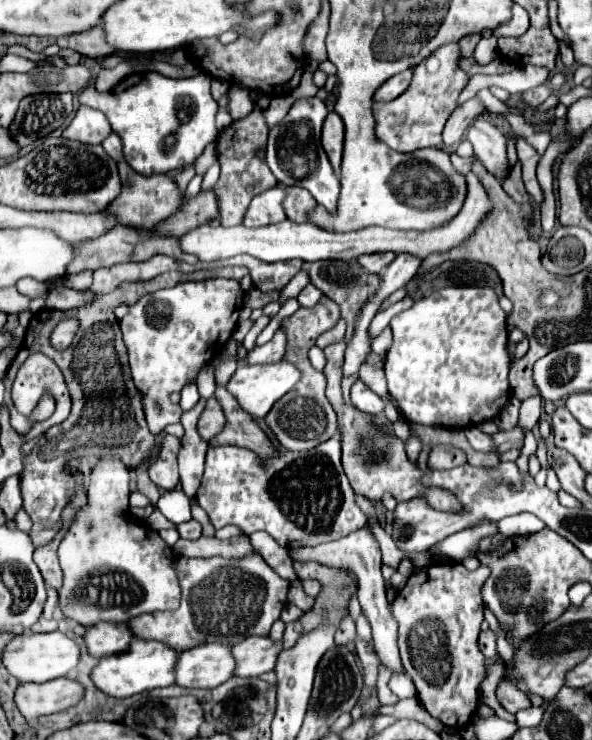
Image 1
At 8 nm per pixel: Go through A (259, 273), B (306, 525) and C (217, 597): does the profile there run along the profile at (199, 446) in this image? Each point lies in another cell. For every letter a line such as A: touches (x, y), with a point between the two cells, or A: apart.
A: apart
B: touches (203, 472)
C: apart

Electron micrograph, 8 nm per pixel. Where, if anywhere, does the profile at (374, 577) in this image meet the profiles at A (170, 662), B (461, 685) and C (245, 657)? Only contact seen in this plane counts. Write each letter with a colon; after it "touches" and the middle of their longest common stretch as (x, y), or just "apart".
A: apart
B: touches (397, 637)
C: apart

